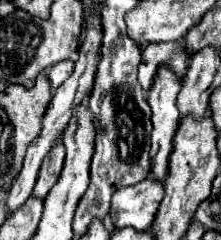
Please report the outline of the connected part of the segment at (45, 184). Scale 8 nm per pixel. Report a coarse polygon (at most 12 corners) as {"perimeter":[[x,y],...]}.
{"perimeter":[[58,144],[42,162],[34,186],[36,198],[46,198],[62,172],[64,146]]}

